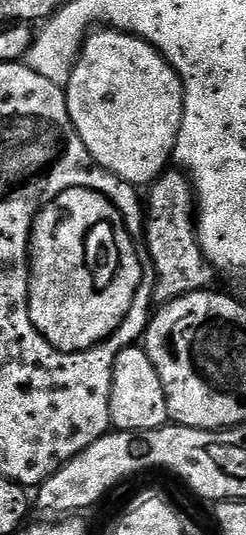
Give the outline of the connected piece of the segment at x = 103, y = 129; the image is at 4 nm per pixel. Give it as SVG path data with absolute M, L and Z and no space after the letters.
M108 27L90 32L71 71L65 98L71 123L75 123L75 131L79 131L79 139L83 139L95 163L99 163L108 173L123 179L131 187L148 187L170 168L181 130L185 88L173 64L151 43L132 33Z

